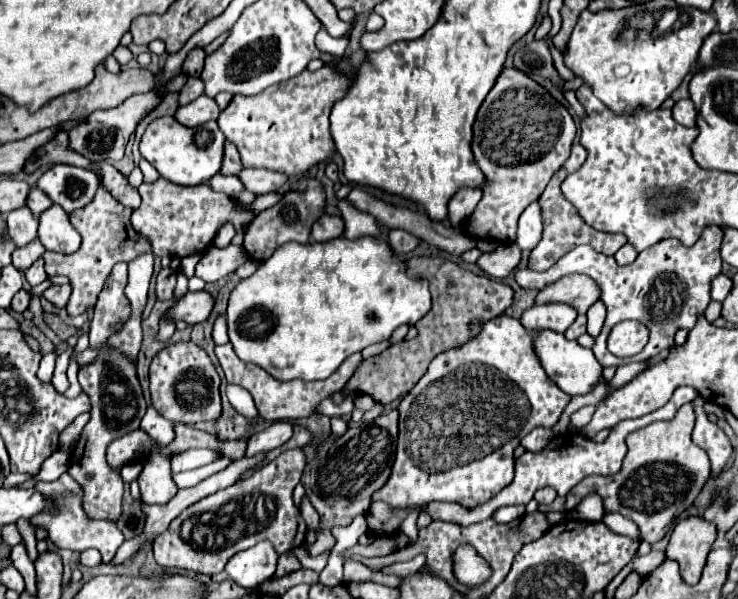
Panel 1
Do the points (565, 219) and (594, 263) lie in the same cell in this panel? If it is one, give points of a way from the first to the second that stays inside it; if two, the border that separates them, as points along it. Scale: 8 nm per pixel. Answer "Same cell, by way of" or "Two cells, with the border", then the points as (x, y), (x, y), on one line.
Two cells, with the border (533, 270), (549, 270), (562, 256), (565, 256), (576, 246), (581, 245), (588, 245), (594, 248), (596, 252), (607, 254), (608, 256), (614, 255)

